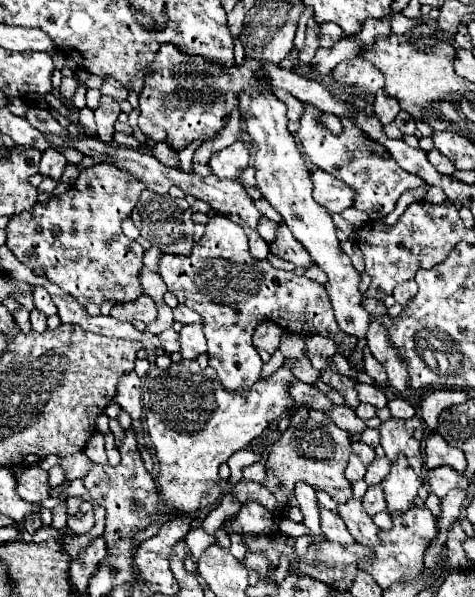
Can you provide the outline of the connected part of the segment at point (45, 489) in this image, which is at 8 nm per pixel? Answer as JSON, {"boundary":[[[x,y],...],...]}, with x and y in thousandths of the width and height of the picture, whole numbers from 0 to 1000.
{"boundary":[[[72,779],[46,789],[46,796],[38,799],[34,809],[34,826],[42,836],[59,839],[59,843],[84,843],[97,832],[105,832],[105,816],[101,816],[101,792]]]}

